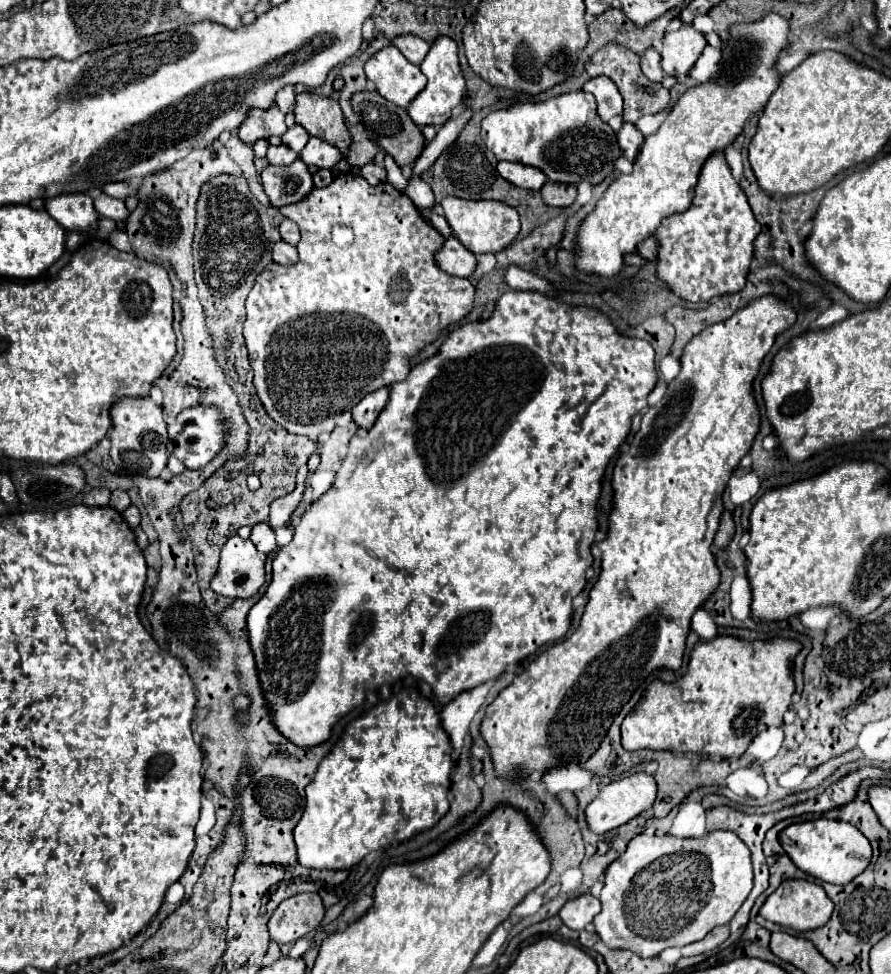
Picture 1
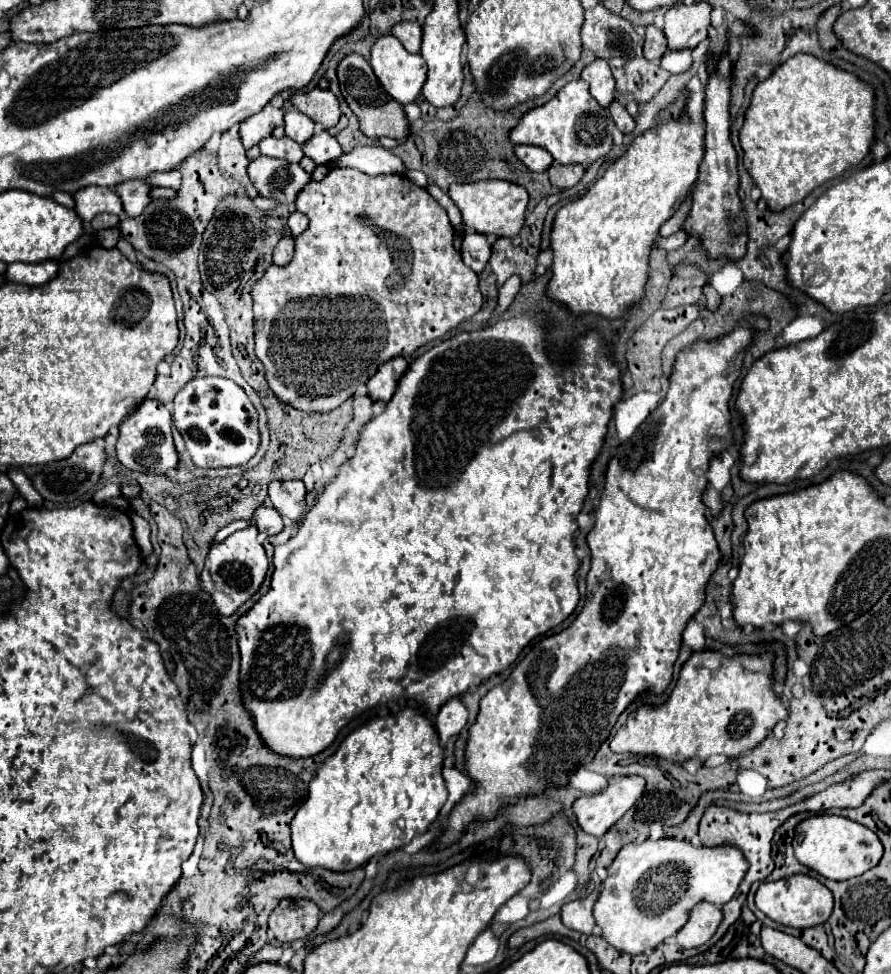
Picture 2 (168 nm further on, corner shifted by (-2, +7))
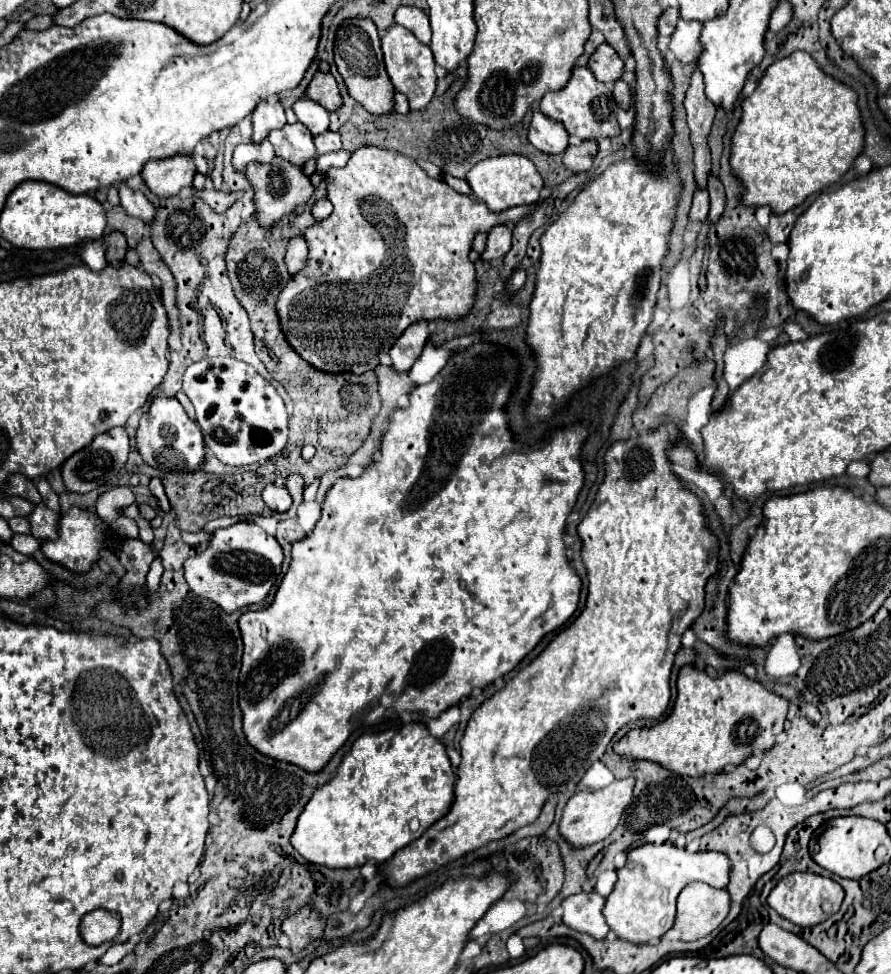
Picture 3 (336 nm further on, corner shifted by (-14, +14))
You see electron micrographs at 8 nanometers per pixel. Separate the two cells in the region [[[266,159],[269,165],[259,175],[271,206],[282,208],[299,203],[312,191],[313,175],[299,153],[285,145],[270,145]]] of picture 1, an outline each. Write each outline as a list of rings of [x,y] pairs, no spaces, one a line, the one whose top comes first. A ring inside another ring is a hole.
[[[270,145],[266,153],[266,159],[269,161],[269,165],[275,166],[291,165],[297,158],[299,158],[299,153],[290,150],[285,145]]]
[[[297,158],[291,165],[268,165],[260,173],[261,184],[270,205],[282,208],[299,203],[312,191],[313,175],[303,159]]]

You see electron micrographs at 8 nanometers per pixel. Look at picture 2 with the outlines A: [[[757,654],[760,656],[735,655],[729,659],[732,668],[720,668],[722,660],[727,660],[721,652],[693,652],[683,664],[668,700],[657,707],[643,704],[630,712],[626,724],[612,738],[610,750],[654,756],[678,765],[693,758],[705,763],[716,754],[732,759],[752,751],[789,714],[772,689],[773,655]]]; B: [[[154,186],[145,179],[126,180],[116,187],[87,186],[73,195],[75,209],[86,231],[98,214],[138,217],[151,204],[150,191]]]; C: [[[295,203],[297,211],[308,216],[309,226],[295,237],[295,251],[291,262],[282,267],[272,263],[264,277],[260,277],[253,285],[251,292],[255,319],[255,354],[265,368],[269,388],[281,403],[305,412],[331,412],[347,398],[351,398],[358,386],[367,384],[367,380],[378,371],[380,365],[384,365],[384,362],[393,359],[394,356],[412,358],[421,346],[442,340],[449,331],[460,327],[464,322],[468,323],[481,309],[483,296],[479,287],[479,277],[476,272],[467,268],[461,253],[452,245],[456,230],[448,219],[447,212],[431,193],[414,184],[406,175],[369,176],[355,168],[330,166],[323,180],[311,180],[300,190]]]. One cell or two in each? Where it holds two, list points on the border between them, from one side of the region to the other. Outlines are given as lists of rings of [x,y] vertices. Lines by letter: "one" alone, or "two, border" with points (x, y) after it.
A: one
B: two, border (115, 187), (120, 201), (125, 215)
C: one

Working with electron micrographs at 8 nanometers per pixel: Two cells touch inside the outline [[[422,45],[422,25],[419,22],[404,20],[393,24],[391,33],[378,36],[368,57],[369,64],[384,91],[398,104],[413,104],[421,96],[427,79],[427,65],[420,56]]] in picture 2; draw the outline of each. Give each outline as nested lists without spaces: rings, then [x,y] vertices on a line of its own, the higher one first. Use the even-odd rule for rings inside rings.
[[[404,20],[393,24],[392,36],[398,38],[407,52],[418,54],[422,45],[422,25],[419,22]]]
[[[392,33],[378,36],[378,39],[374,41],[368,59],[376,78],[384,87],[384,91],[398,104],[413,104],[421,96],[422,87],[424,87],[427,79],[425,60],[420,56],[420,53],[411,54],[407,52],[400,40],[392,36]]]

